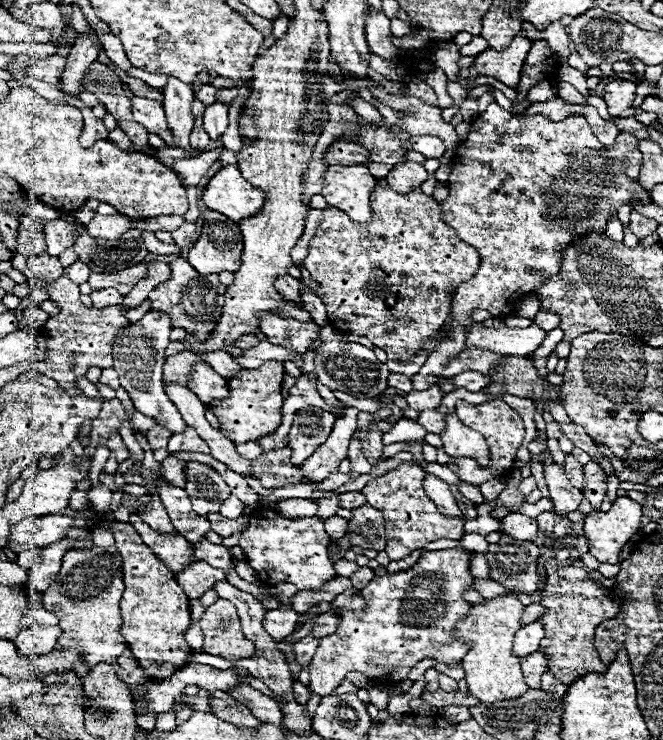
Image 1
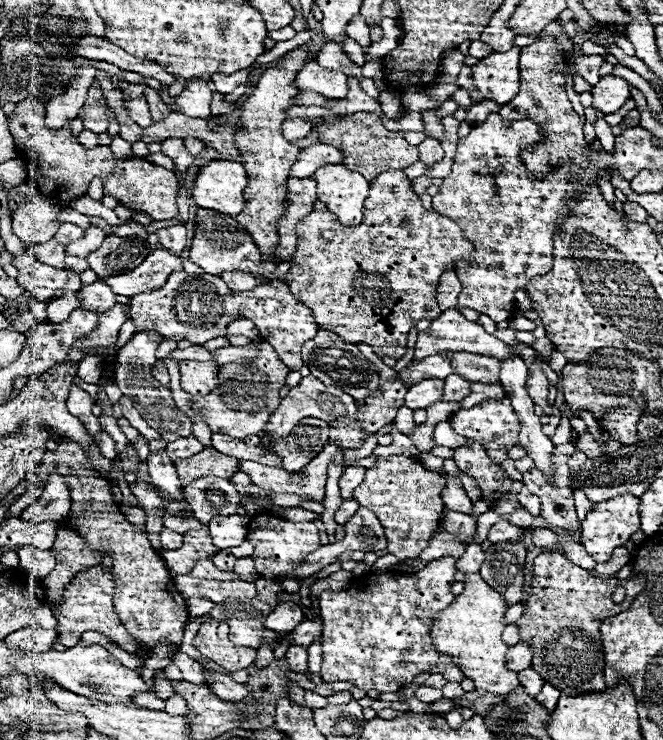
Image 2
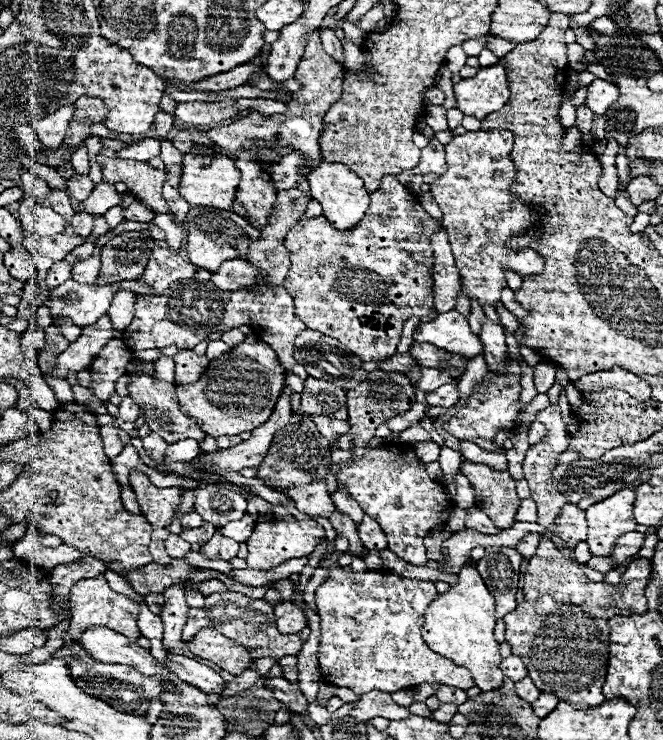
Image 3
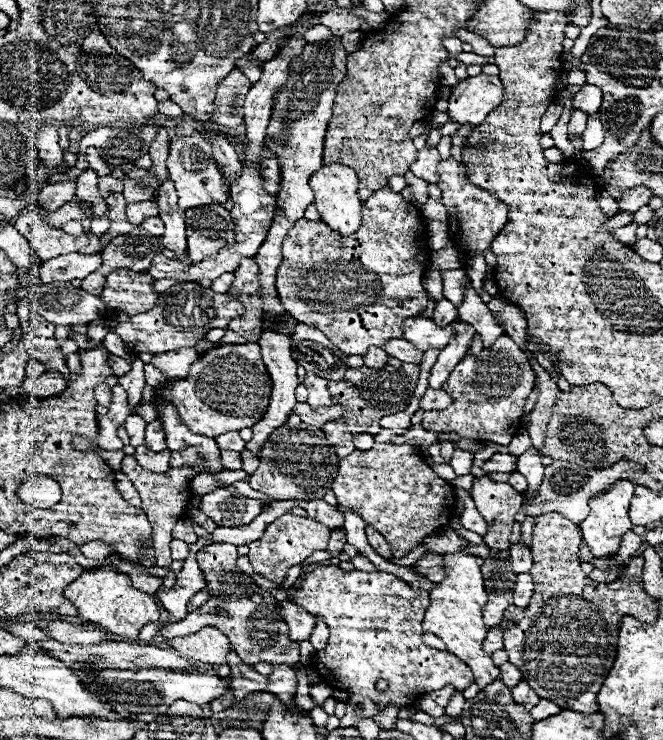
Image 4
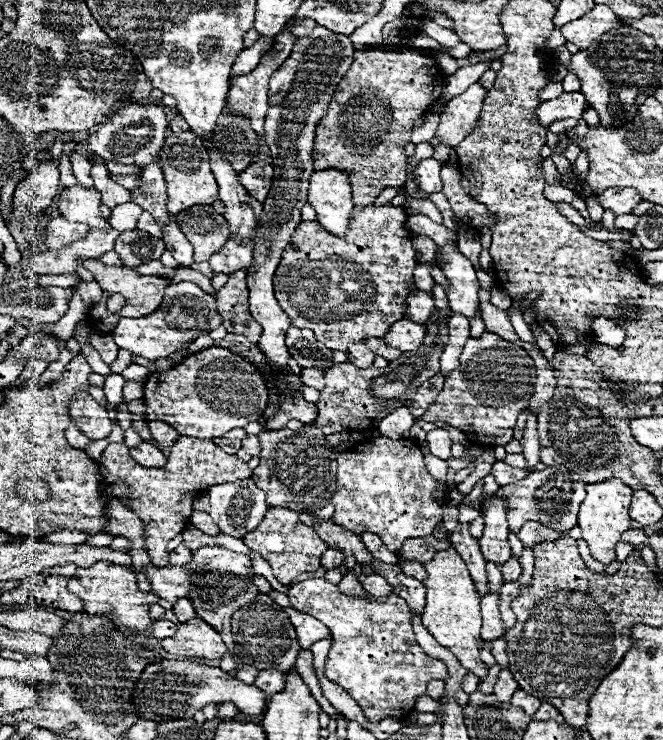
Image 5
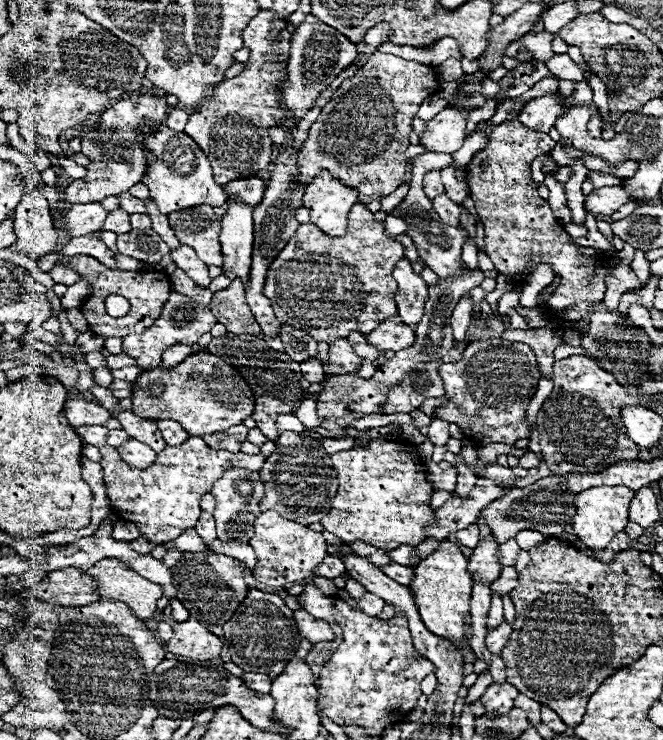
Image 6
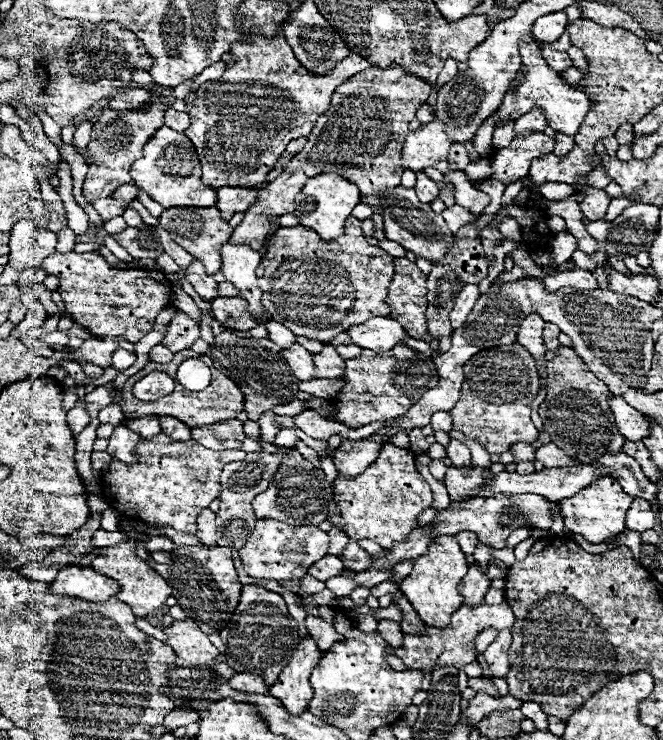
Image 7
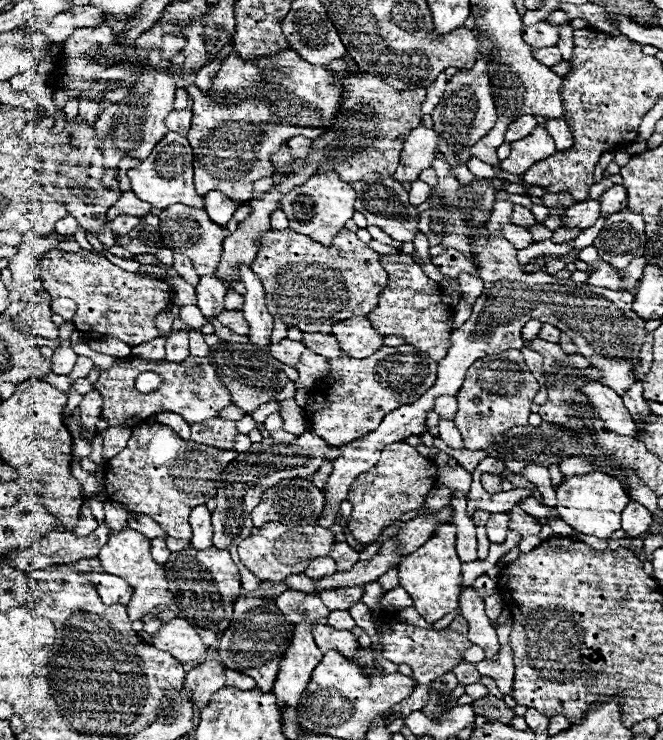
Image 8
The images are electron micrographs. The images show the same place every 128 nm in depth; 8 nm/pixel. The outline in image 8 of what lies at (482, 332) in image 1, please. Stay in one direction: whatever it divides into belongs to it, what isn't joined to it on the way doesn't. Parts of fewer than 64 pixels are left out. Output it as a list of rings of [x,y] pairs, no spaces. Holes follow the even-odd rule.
[[[348,318],[338,322],[330,334],[336,336],[340,350],[350,358],[370,358],[382,346],[382,336],[374,332],[366,318]]]

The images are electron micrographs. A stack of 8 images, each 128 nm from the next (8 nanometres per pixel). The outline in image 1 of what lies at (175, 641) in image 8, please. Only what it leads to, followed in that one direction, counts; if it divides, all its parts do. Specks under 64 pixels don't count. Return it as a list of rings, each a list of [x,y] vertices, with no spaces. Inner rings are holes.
[[[218,600],[216,604],[208,606],[204,610],[204,616],[200,618],[200,626],[204,634],[204,652],[226,660],[254,656],[254,646],[242,636],[240,618],[232,602]]]

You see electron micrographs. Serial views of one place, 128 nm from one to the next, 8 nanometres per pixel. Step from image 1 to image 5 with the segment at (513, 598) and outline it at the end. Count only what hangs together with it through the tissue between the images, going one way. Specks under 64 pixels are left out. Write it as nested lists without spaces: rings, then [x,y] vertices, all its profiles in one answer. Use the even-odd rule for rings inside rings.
[[[450,546],[446,550],[436,552],[436,556],[424,564],[426,568],[426,606],[422,614],[422,624],[428,628],[428,632],[446,648],[452,650],[452,654],[462,662],[462,666],[470,672],[474,672],[480,680],[486,678],[488,666],[480,660],[480,650],[476,646],[476,638],[480,636],[480,598],[476,594],[474,582],[468,574],[466,562],[460,558],[460,554]]]

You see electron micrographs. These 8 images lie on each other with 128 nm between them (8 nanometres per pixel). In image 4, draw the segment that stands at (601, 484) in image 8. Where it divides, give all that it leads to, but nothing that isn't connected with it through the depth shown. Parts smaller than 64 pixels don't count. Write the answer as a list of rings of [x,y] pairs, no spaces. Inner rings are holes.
[[[616,482],[604,490],[604,494],[596,494],[590,498],[590,514],[580,522],[580,530],[584,536],[586,546],[590,548],[590,554],[594,558],[610,558],[618,554],[622,536],[632,528],[632,522],[628,518],[628,506],[634,494],[632,482]]]

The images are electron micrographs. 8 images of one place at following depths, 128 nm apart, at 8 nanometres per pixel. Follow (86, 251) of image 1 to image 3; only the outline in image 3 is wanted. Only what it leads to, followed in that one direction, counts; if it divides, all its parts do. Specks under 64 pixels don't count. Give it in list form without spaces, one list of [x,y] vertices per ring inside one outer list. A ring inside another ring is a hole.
[[[126,232],[108,240],[100,252],[100,280],[140,280],[152,254],[154,240],[142,232]]]

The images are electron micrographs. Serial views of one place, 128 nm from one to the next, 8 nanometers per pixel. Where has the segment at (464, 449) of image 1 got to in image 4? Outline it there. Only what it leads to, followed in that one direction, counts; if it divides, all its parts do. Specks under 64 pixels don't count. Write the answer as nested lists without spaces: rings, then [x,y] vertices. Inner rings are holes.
[[[488,476],[476,478],[472,486],[472,498],[476,508],[488,522],[484,544],[490,550],[508,550],[514,516],[520,512],[522,494],[506,482],[492,482]]]

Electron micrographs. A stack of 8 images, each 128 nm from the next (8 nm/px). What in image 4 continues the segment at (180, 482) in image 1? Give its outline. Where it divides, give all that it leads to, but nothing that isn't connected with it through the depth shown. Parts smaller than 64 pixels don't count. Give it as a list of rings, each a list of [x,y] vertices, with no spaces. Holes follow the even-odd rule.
[[[264,328],[262,338],[260,338],[258,344],[260,344],[260,348],[262,348],[262,360],[264,360],[264,364],[266,364],[266,370],[270,372],[270,378],[272,378],[272,398],[270,398],[268,414],[264,414],[264,418],[262,418],[256,426],[252,426],[254,436],[252,436],[250,442],[246,442],[246,450],[252,450],[254,454],[260,454],[262,444],[268,440],[268,436],[286,422],[288,414],[292,412],[292,408],[294,408],[294,404],[296,404],[294,388],[298,386],[298,378],[296,378],[296,368],[298,368],[298,364],[294,362],[292,354],[290,354],[290,336],[280,334],[280,330]]]

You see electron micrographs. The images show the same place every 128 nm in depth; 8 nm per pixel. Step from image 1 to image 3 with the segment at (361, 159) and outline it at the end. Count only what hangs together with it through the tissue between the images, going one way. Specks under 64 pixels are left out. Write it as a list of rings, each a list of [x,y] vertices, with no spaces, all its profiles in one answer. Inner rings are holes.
[[[286,154],[280,160],[272,162],[270,174],[272,174],[272,182],[274,182],[276,190],[288,190],[288,188],[296,186],[298,178],[304,170],[302,164],[304,164],[304,158],[300,158],[300,154]]]

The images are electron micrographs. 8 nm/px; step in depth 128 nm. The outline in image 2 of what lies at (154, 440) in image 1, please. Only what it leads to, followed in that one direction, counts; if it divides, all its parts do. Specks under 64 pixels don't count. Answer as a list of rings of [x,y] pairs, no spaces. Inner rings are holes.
[[[120,398],[118,400],[118,404],[122,406],[122,412],[124,412],[124,418],[146,438],[146,440],[154,440],[154,438],[160,438],[158,434],[156,434],[156,430],[152,430],[142,418],[140,418],[140,414],[138,414],[138,410],[132,406],[132,402],[128,400],[128,398]]]

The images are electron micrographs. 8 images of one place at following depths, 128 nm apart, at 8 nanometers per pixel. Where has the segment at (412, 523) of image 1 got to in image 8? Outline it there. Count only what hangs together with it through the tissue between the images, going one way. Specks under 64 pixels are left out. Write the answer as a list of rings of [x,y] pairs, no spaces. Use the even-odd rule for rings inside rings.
[[[394,442],[384,446],[380,462],[360,474],[350,487],[348,501],[352,504],[352,518],[348,522],[350,534],[360,542],[374,542],[382,536],[382,526],[388,520],[398,518],[404,512],[420,510],[426,496],[436,484],[436,464],[424,458],[416,448],[406,442]]]

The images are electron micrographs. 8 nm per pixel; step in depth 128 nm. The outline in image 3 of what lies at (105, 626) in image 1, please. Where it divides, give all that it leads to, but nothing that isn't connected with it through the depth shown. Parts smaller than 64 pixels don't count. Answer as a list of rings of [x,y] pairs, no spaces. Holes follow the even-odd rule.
[[[100,574],[96,578],[86,578],[86,580],[80,580],[72,586],[70,590],[70,610],[72,610],[72,616],[70,616],[70,628],[68,628],[68,634],[72,640],[78,640],[80,634],[90,628],[90,626],[106,626],[110,630],[115,630],[128,636],[132,641],[138,640],[138,634],[140,634],[140,628],[138,628],[138,614],[140,614],[140,606],[138,602],[134,602],[132,598],[124,596],[124,594],[118,594],[114,592],[108,582],[106,582],[106,576]]]

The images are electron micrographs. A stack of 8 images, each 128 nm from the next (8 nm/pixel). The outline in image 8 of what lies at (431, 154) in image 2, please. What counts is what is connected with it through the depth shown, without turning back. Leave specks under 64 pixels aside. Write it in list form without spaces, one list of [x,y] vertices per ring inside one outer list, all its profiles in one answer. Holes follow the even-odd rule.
[[[420,180],[412,182],[412,188],[410,188],[410,192],[408,192],[408,202],[410,202],[412,206],[420,206],[422,202],[428,200],[428,196],[430,196],[430,186],[428,186],[428,184],[424,184],[424,182],[420,182]]]

